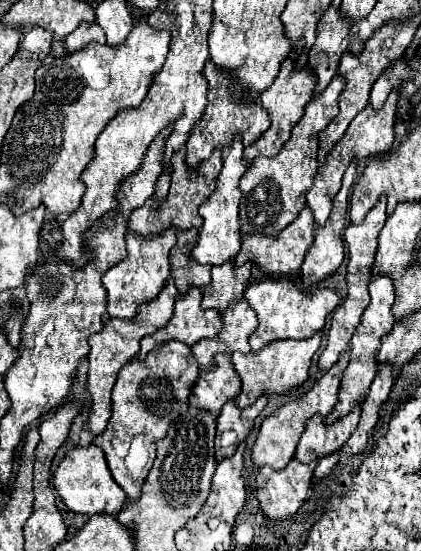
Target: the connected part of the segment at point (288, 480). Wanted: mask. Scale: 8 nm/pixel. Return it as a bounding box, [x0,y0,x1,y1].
[257,459,315,521]

